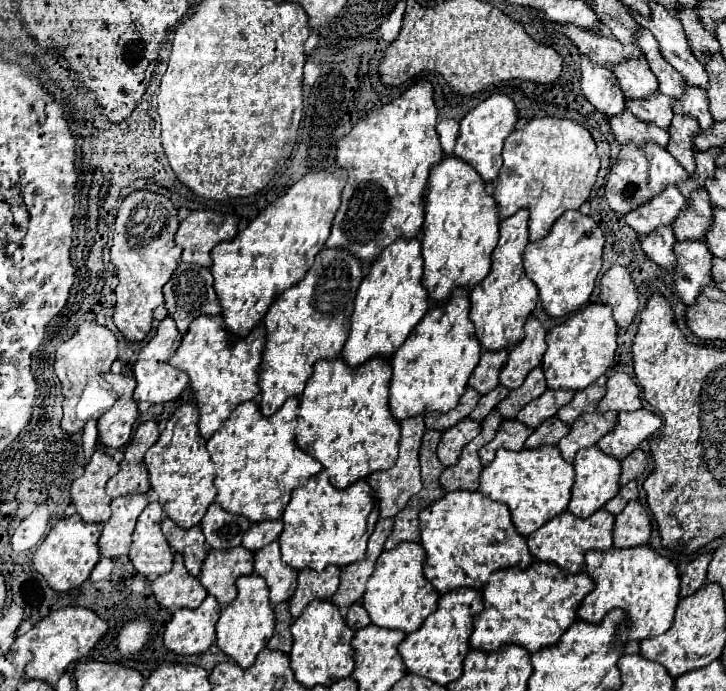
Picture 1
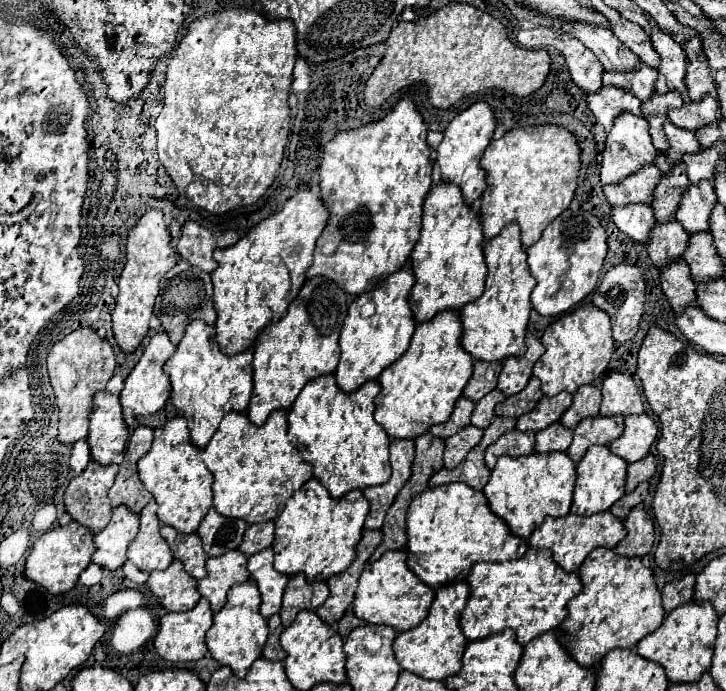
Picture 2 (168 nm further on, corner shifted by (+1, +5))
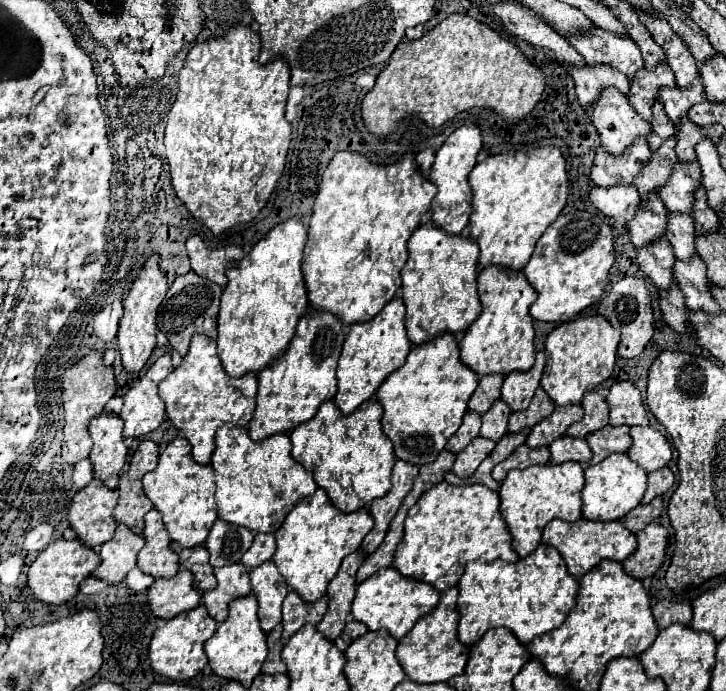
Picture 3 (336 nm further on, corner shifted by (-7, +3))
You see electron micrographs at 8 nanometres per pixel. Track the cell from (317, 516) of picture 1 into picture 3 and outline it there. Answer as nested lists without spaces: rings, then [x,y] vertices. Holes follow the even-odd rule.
[[[318,488],[304,502],[296,504],[284,524],[276,530],[276,552],[272,562],[284,576],[286,584],[300,594],[304,602],[316,602],[326,594],[326,586],[336,576],[342,558],[360,548],[360,542],[372,526],[374,520],[366,508],[352,514],[340,512],[332,506],[326,492]]]

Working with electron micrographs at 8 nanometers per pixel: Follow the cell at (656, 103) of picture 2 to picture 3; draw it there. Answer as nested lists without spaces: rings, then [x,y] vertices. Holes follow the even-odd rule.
[[[658,64],[654,70],[642,68],[630,80],[628,102],[648,122],[652,118],[650,108],[652,108],[652,102],[658,98],[660,86],[676,86],[676,82],[672,78],[672,70],[668,70],[668,64]]]

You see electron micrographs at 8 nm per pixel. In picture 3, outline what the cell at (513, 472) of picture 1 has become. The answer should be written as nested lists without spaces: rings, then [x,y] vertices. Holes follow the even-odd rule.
[[[566,462],[560,466],[530,466],[526,470],[510,470],[506,480],[500,486],[500,512],[508,524],[514,550],[520,558],[534,552],[540,544],[542,528],[554,520],[576,522],[582,518],[582,488],[584,488],[584,470],[578,462]]]

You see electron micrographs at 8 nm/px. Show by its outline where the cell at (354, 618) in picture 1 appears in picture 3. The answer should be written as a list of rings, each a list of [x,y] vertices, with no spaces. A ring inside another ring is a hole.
[[[348,622],[346,624],[346,628],[344,628],[344,632],[342,632],[342,640],[344,640],[344,644],[350,644],[352,640],[356,640],[358,636],[362,636],[364,632],[368,632],[368,628],[364,626],[364,624],[360,624],[360,622]]]

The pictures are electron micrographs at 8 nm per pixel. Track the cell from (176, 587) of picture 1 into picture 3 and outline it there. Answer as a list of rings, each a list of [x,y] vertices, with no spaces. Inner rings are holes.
[[[184,568],[174,578],[158,578],[148,588],[148,604],[156,618],[170,620],[180,612],[196,608],[200,592],[192,586],[192,574]]]

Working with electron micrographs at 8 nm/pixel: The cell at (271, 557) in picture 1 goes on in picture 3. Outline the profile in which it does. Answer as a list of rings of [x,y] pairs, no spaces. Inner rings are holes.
[[[264,562],[264,566],[250,572],[250,586],[258,600],[260,626],[270,632],[282,622],[282,600],[288,594],[288,586],[272,562]]]

